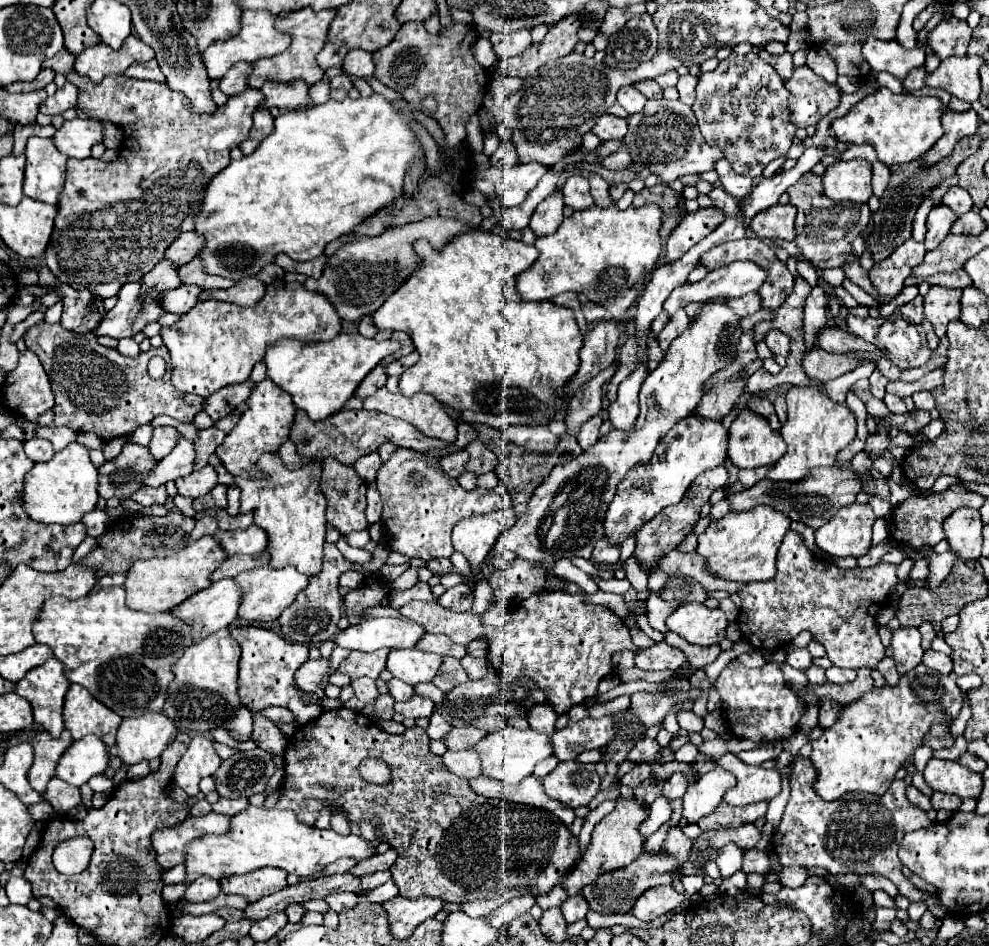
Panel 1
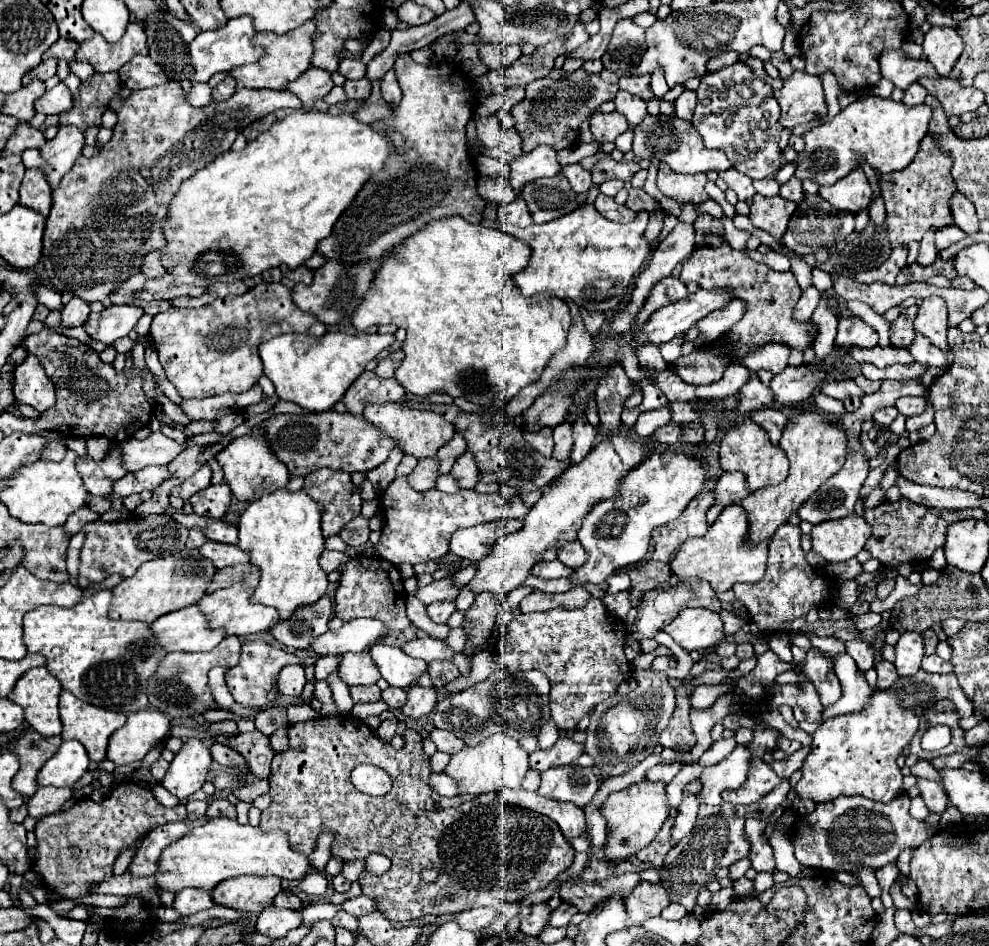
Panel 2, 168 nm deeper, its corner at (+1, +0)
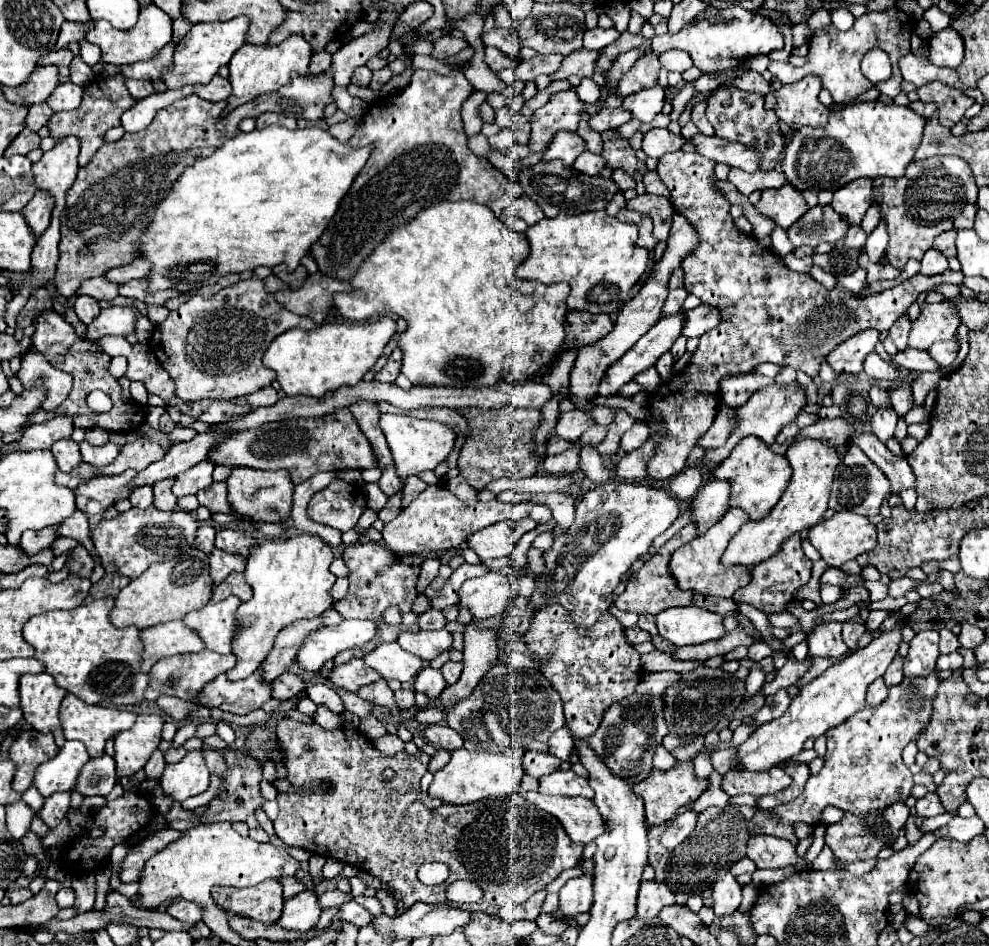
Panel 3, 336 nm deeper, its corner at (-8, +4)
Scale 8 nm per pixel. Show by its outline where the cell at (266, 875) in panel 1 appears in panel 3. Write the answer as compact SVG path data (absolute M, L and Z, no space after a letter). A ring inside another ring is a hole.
M265 880L251 888L213 888L213 900L227 912L241 914L253 920L259 920L263 924L275 924L275 920L281 916L283 910L283 886L279 880Z

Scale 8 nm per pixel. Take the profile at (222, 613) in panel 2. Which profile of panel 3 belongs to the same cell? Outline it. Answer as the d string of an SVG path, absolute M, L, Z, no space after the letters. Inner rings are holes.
M229 596L221 602L209 602L201 610L189 612L183 620L189 628L193 628L209 650L219 654L231 654L231 642L237 634L235 610L241 606L237 596Z

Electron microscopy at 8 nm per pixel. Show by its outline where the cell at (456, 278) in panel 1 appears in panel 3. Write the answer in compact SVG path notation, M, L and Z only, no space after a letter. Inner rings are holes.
M469 200L439 202L433 208L425 208L415 222L411 220L393 230L351 278L351 284L357 288L353 292L335 294L335 306L345 318L355 322L387 312L407 320L407 332L399 338L399 348L405 354L401 372L413 386L481 388L495 386L505 374L511 374L517 382L525 382L555 358L565 342L569 314L565 306L569 284L547 285L515 276L525 256L529 256L529 240L511 230L505 222L493 218L487 206Z

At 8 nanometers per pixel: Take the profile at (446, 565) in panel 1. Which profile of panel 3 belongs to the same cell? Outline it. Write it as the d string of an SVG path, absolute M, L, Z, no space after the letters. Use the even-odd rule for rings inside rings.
M425 558L425 562L421 564L421 574L419 574L419 582L417 582L417 590L423 592L437 576L441 562L437 558Z

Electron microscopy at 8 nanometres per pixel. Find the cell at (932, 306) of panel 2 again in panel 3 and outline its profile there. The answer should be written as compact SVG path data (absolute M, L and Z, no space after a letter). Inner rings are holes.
M941 300L935 304L925 304L917 320L913 320L909 346L927 350L937 340L949 340L957 332L961 320L957 318L957 310L949 300Z

